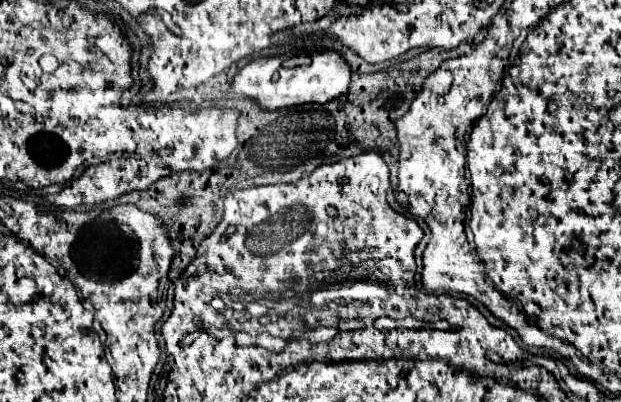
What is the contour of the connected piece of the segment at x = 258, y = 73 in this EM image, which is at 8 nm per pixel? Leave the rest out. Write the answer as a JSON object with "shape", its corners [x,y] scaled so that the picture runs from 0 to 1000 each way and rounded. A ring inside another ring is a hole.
{"shape":[[[531,122],[506,127],[499,162],[473,167],[473,172],[461,172],[454,162],[457,147],[461,137],[409,147],[396,167],[390,167],[386,182],[377,192],[374,226],[399,236],[409,251],[415,251],[425,271],[438,271],[438,276],[454,271],[454,266],[470,266],[470,261],[535,251],[541,241],[551,241],[560,226],[567,177],[544,127],[531,127]]]}

